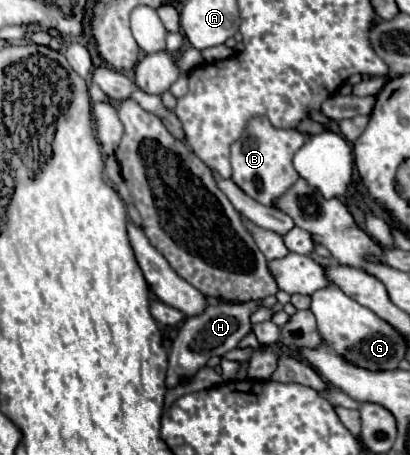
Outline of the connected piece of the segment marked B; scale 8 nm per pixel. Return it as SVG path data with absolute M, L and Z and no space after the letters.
M257 116L251 118L243 136L231 146L231 166L233 166L233 182L257 202L269 206L275 198L285 194L287 188L295 184L299 174L295 172L291 160L293 154L305 144L305 134L291 128L275 128L269 118Z

